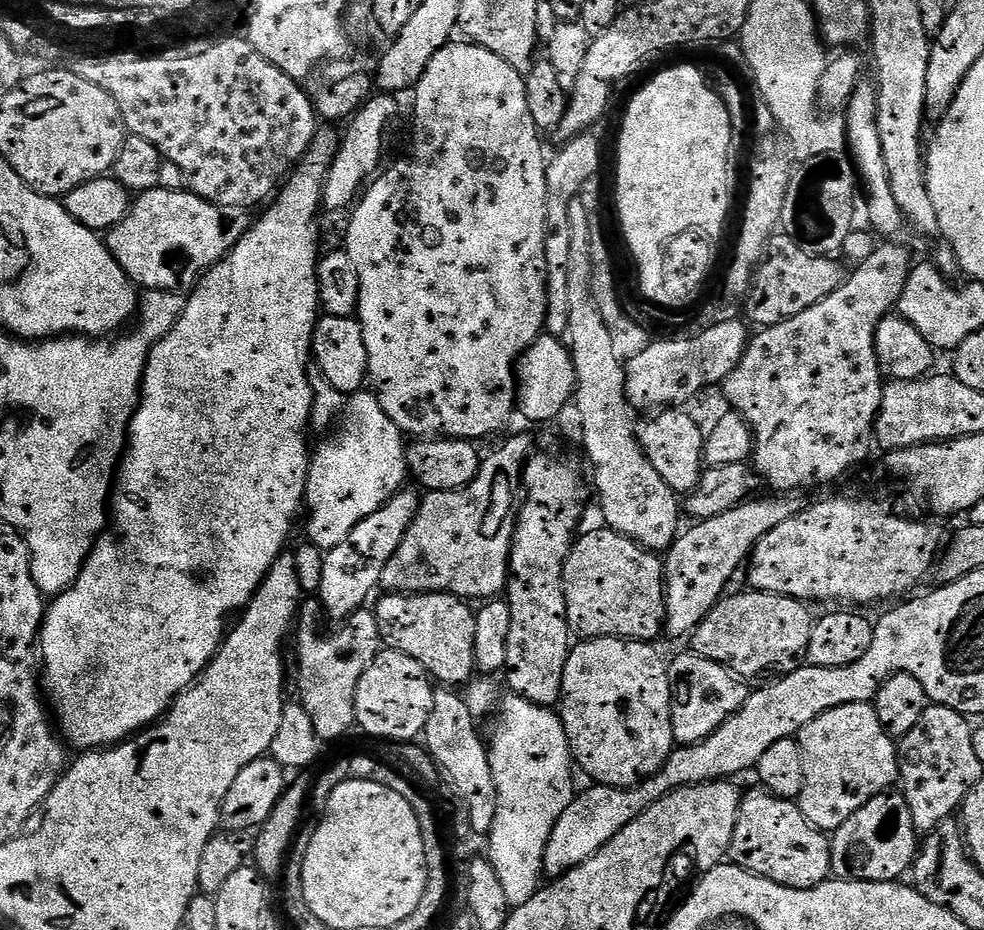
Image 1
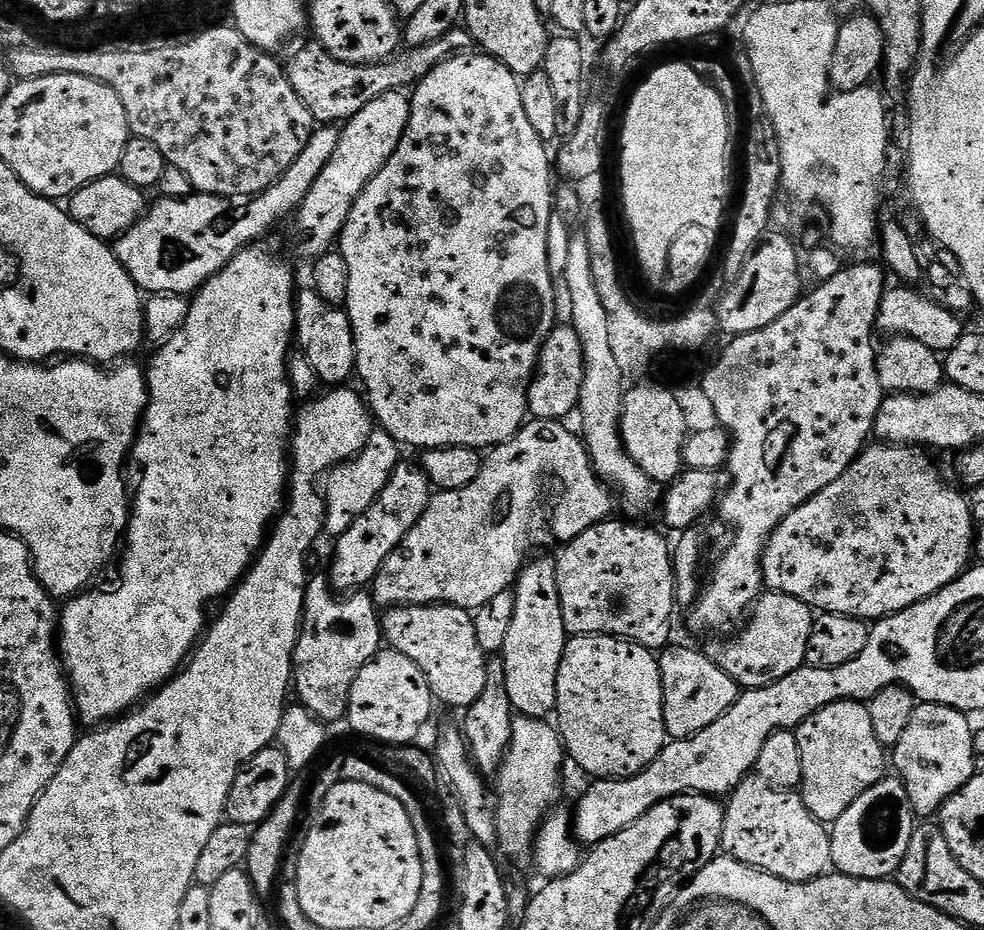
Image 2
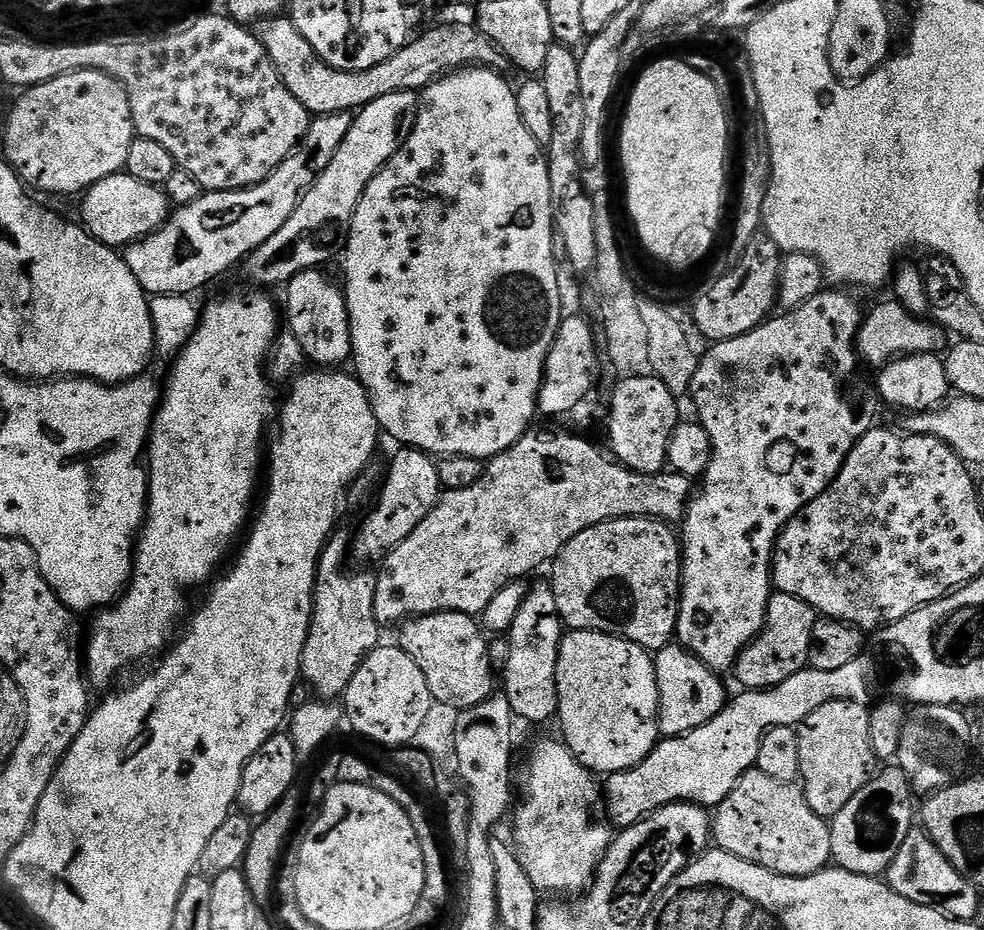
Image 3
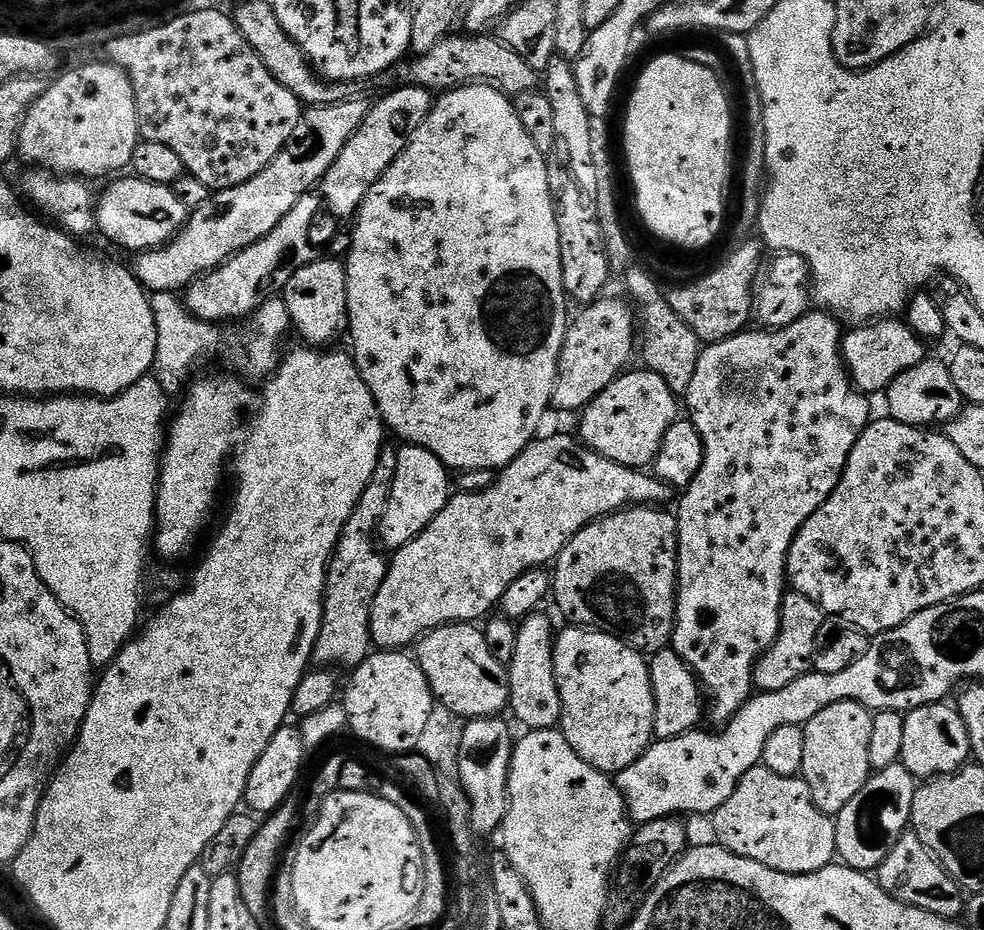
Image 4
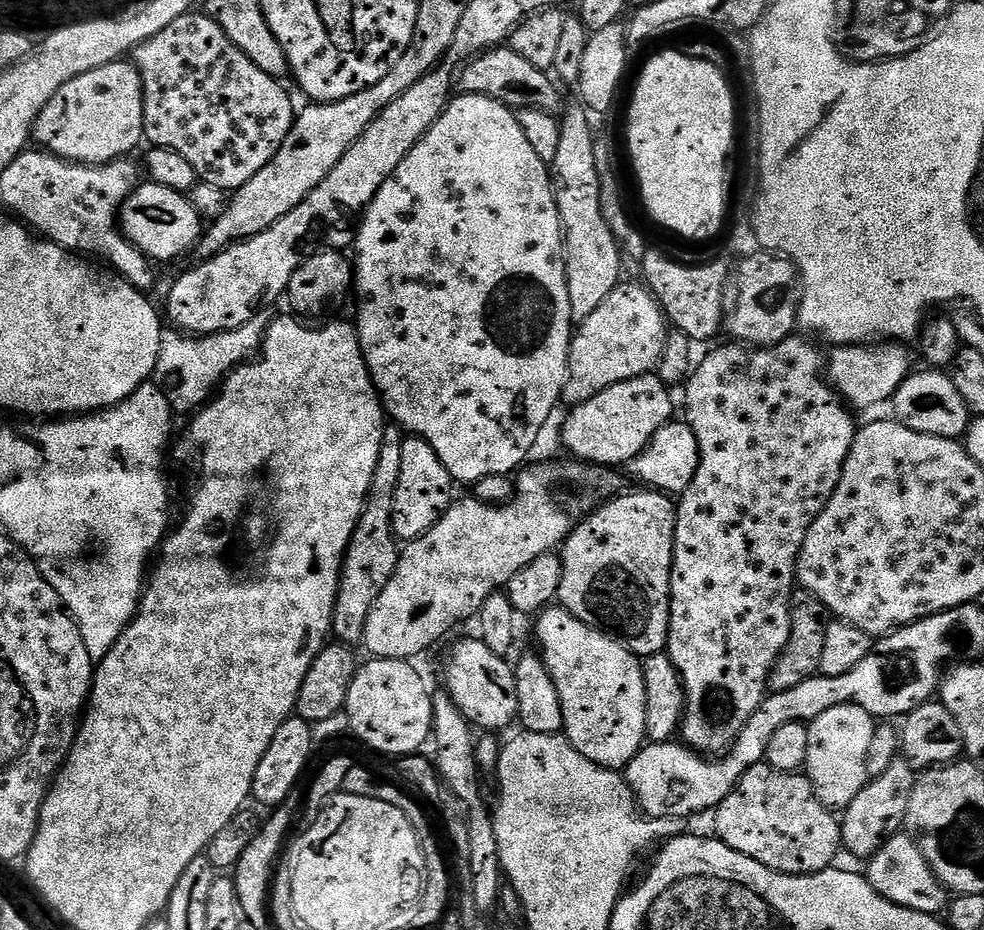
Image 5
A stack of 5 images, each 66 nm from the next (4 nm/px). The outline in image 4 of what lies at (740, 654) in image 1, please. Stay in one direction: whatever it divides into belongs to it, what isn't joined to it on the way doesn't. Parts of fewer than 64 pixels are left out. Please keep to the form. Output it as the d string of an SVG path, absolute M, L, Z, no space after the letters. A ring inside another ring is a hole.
M789 591L785 595L776 641L764 651L752 670L752 682L757 693L782 690L782 686L790 686L790 682L813 671L812 659L818 642L818 630L822 630L825 619L824 611L810 602L806 594Z

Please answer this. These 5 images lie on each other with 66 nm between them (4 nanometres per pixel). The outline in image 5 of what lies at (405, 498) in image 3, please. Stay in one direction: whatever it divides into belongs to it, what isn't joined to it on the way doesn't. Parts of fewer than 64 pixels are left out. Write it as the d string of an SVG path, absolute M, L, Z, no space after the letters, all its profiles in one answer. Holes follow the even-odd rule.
M405 437L402 446L402 470L398 477L398 490L394 490L394 514L392 532L397 541L417 540L439 522L442 514L454 503L454 481L450 470L442 466L442 458L434 454L434 448L420 437Z

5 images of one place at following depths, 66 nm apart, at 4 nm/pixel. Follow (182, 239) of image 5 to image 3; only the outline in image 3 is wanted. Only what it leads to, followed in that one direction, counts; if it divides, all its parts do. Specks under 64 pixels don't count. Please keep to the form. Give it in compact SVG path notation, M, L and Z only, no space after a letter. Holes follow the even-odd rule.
M127 170L115 172L110 178L102 178L102 182L94 182L87 192L83 193L80 204L79 223L92 235L98 242L102 242L108 248L117 250L134 243L136 240L142 240L144 237L156 232L168 220L170 215L170 205L168 195L165 194L163 187L138 182Z

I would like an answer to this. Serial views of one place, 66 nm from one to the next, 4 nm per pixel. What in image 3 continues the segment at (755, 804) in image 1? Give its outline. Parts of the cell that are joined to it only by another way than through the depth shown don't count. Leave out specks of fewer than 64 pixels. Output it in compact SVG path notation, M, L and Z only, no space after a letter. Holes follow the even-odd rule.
M755 770L742 774L738 786L726 794L721 804L715 805L710 823L711 839L719 851L729 852L783 876L812 876L824 871L832 860L832 829L829 821L810 810L810 802L806 802L804 789L799 783L778 782L778 778L769 778L767 774Z

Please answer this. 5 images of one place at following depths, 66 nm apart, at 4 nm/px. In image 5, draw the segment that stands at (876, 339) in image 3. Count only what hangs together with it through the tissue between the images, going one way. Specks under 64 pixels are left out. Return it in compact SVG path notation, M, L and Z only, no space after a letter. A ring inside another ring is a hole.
M869 342L866 344L842 344L831 349L826 356L826 376L833 388L840 394L840 399L849 409L876 408L879 404L887 405L892 395L898 390L900 383L912 375L914 365L912 356L905 345L900 342Z

